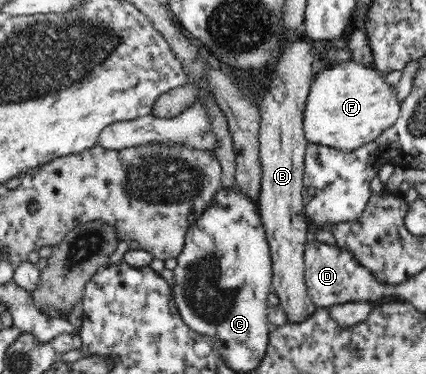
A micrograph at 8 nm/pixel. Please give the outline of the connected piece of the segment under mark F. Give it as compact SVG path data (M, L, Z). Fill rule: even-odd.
M355 61L334 63L331 67L318 71L311 85L303 113L303 130L309 143L318 143L342 151L354 151L382 135L384 130L392 127L399 118L401 102L396 97L396 88L388 85L386 75L374 66Z

